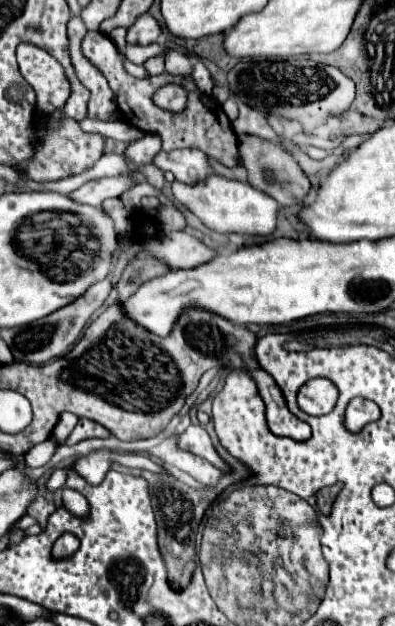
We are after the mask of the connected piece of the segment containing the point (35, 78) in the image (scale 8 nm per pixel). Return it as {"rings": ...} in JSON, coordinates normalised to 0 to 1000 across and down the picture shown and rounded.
{"rings":[[[84,69],[43,72],[43,97],[53,107],[53,120],[89,142],[99,158],[99,196],[114,193],[119,177],[139,177],[159,171],[175,152],[175,133],[165,129],[159,107],[109,78]]]}

